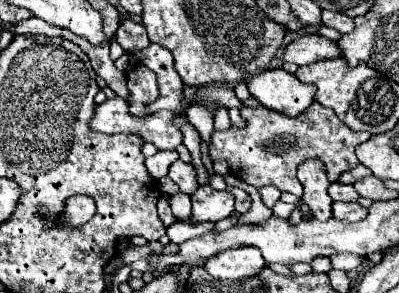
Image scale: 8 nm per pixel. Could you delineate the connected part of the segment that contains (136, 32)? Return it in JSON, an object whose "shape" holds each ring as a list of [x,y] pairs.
{"shape":[[[122,21],[122,25],[116,31],[116,41],[128,53],[142,51],[144,47],[150,45],[146,29],[142,27],[142,23],[136,23],[136,21]]]}

